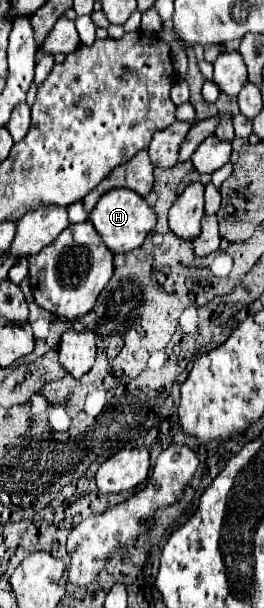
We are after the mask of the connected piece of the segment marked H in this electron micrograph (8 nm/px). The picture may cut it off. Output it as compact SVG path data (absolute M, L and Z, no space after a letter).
M113 188L99 198L99 202L95 204L95 208L89 214L89 220L97 228L99 236L107 244L107 248L111 248L113 254L119 254L119 252L131 252L131 250L139 248L145 242L147 234L153 230L157 216L139 194L135 194L127 188Z

